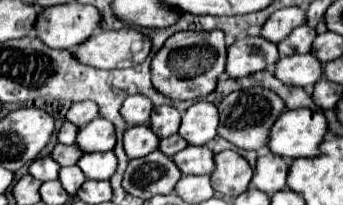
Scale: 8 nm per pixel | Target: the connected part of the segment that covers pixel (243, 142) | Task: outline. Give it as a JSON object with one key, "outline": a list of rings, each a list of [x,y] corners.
{"outline":[[[253,86],[245,90],[231,92],[229,96],[223,98],[219,104],[219,114],[221,114],[221,124],[219,124],[219,136],[225,138],[227,142],[235,144],[237,148],[243,150],[263,150],[269,144],[269,132],[275,120],[287,110],[285,102],[269,88],[263,86]]]}

